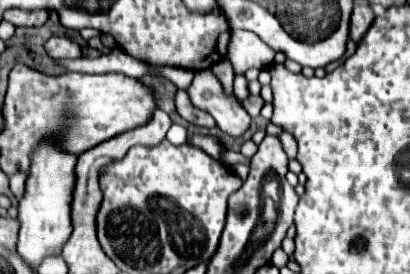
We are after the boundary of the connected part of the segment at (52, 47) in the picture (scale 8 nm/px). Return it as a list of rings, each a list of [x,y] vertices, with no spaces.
[[[67,37],[47,39],[45,49],[53,59],[77,59],[77,57],[81,57],[81,47]]]

